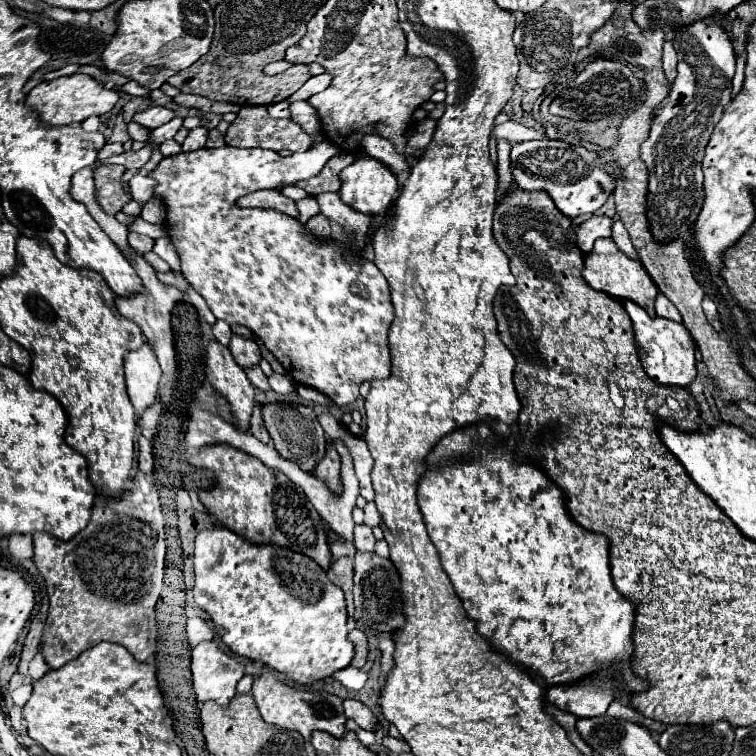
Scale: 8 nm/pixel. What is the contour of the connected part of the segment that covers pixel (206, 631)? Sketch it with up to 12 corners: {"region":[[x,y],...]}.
{"region":[[190,618],[186,636],[190,646],[212,640],[214,632],[202,618]]}

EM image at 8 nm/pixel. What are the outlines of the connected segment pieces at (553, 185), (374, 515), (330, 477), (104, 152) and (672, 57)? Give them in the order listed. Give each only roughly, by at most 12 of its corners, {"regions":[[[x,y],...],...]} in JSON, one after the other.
{"regions":[[[512,146],[514,184],[546,192],[564,216],[598,210],[614,190],[582,146]],[[374,502],[364,506],[364,522],[380,526],[382,518]],[[328,442],[314,474],[340,492],[340,456]],[[106,142],[98,158],[106,160],[114,154],[122,154],[120,142]],[[674,42],[664,44],[662,64],[668,82],[676,78]]]}

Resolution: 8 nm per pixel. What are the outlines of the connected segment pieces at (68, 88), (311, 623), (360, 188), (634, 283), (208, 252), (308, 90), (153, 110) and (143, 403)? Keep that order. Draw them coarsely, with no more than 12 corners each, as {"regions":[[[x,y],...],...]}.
{"regions":[[[86,74],[42,82],[28,108],[50,126],[102,116],[118,92]],[[196,536],[194,600],[234,654],[298,684],[350,664],[310,556]],[[358,156],[340,172],[340,200],[362,214],[386,214],[396,176]],[[596,240],[582,276],[594,290],[656,316],[656,284],[640,262]],[[202,148],[148,176],[180,272],[334,404],[390,374],[382,272],[288,214],[318,176]],[[328,72],[312,76],[290,98],[308,100],[330,84]],[[152,104],[132,120],[154,130],[170,122],[170,108]],[[148,344],[126,354],[126,388],[136,416],[156,402],[158,360]]]}

